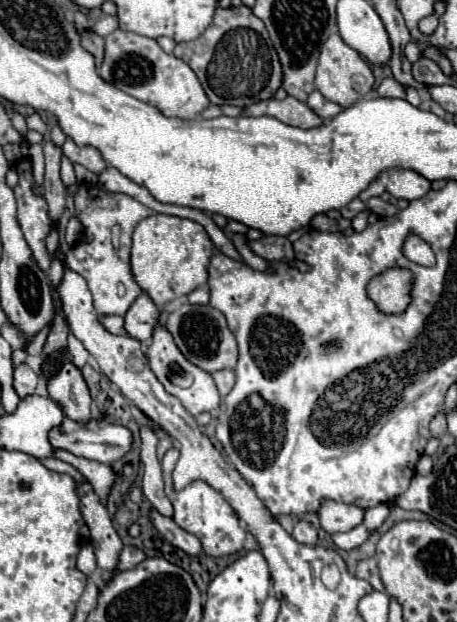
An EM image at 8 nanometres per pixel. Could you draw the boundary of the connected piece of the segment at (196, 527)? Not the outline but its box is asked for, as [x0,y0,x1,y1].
[161,447,245,555]

